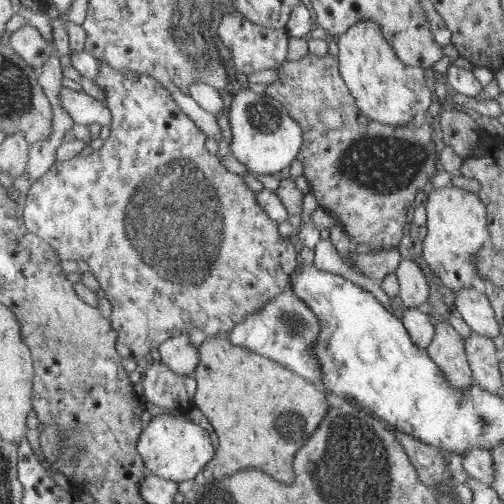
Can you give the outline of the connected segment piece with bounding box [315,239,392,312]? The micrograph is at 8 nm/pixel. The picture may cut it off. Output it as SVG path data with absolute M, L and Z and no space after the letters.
M322 239L318 244L315 256L315 265L320 269L330 271L333 274L340 274L348 280L352 280L354 284L362 286L365 290L372 292L378 301L390 312L392 312L392 305L390 296L381 288L381 281L375 281L368 277L360 269L352 268L346 265L345 258L342 258L340 250L334 246L331 239Z

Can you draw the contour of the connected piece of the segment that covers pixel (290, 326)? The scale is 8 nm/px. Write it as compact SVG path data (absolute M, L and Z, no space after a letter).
M289 289L282 292L278 298L270 300L270 304L260 312L250 314L244 323L237 324L231 333L231 340L238 346L244 346L285 364L306 379L310 379L312 383L324 385L322 360L314 352L314 345L320 339L320 333L322 322L316 316L316 312L296 292Z

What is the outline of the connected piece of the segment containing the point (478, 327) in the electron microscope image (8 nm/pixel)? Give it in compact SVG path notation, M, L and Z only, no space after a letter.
M466 287L449 294L452 304L474 332L491 339L501 334L501 324L485 293L478 292L474 287Z

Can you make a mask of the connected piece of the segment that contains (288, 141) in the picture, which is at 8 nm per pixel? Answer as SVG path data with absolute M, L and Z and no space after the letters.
M240 90L231 104L233 140L230 153L254 175L284 175L304 147L304 130L289 112L289 106L270 95Z

